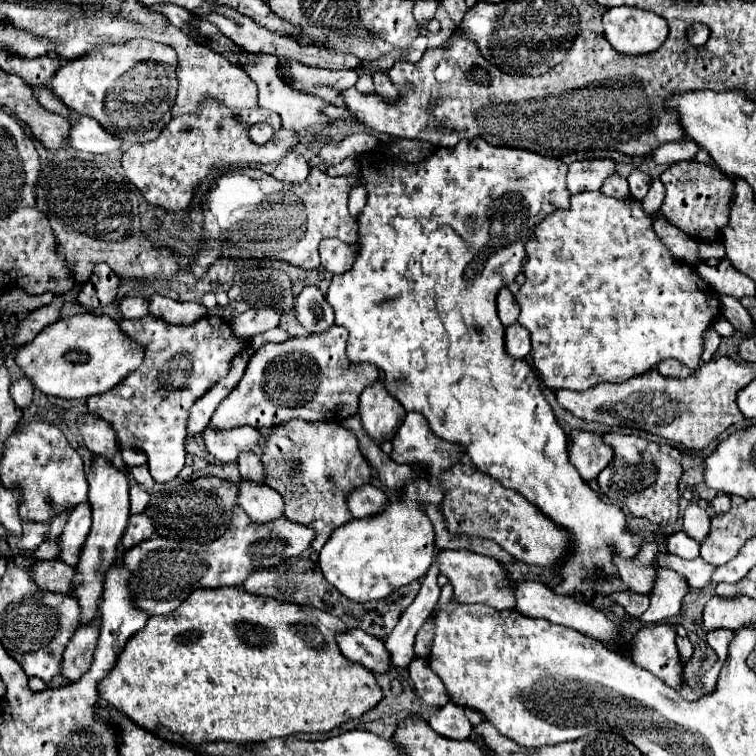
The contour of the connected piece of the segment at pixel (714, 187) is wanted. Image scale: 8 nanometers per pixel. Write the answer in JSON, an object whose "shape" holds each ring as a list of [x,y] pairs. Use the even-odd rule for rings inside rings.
{"shape":[[[697,161],[673,163],[659,179],[665,185],[665,199],[661,205],[665,219],[679,227],[685,235],[693,237],[697,243],[719,243],[721,231],[729,223],[729,203],[735,183],[717,167]]]}

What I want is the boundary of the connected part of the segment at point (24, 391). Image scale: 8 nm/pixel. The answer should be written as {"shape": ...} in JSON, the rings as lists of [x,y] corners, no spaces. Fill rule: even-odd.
{"shape":[[[27,377],[15,381],[11,385],[11,397],[17,403],[17,407],[21,407],[21,409],[23,407],[29,407],[31,405],[31,399],[33,399],[33,383]]]}

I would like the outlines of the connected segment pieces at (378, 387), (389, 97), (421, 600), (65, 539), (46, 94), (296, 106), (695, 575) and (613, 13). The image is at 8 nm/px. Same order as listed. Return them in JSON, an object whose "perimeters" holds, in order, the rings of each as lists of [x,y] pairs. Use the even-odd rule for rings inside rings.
{"perimeters":[[[[377,379],[373,385],[369,385],[361,393],[359,401],[359,417],[363,423],[363,429],[377,441],[391,439],[399,425],[403,423],[405,409],[395,397],[387,391],[383,379]]],[[[375,73],[373,75],[373,81],[375,81],[375,93],[385,101],[385,103],[395,103],[401,95],[399,95],[399,89],[391,83],[389,75],[387,73]]],[[[435,563],[427,571],[427,577],[421,581],[421,589],[415,597],[415,601],[403,611],[397,627],[383,637],[383,645],[391,655],[393,665],[397,667],[407,667],[411,659],[415,657],[413,653],[413,641],[419,631],[419,627],[429,619],[433,613],[437,601],[439,601],[439,585],[437,585],[437,575],[439,569],[435,569]]],[[[81,503],[71,511],[69,523],[65,525],[63,533],[61,533],[61,555],[59,559],[63,559],[69,565],[77,565],[79,563],[79,553],[83,551],[85,545],[85,537],[91,531],[91,505]]],[[[33,87],[33,95],[37,97],[37,101],[41,101],[41,105],[45,109],[49,109],[49,111],[65,117],[65,119],[73,119],[73,111],[53,91],[49,91],[47,87],[45,89],[43,87]]],[[[243,53],[239,57],[241,67],[247,71],[247,75],[251,79],[255,79],[257,87],[259,87],[259,107],[275,111],[277,115],[281,115],[283,127],[285,129],[293,129],[293,131],[303,131],[309,129],[311,135],[321,135],[325,129],[329,129],[331,125],[331,117],[325,115],[325,107],[329,107],[331,103],[323,101],[317,95],[307,95],[307,93],[299,93],[289,89],[277,75],[277,67],[279,67],[279,59],[275,55],[267,55],[267,53]]],[[[663,545],[661,547],[661,555],[657,557],[657,565],[659,567],[667,567],[667,569],[677,571],[679,575],[683,575],[687,579],[687,583],[691,587],[699,587],[701,589],[701,587],[711,583],[711,575],[715,571],[715,565],[705,563],[701,557],[687,561],[687,559],[681,559],[681,557],[675,557],[675,555],[667,555],[665,551],[667,549]]],[[[611,7],[603,13],[605,37],[613,49],[627,55],[643,55],[659,49],[667,35],[667,21],[645,9]]]]}

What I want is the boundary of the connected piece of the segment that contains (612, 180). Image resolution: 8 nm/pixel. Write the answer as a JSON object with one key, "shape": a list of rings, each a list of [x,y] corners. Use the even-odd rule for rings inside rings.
{"shape":[[[619,173],[609,175],[609,177],[603,181],[601,191],[607,193],[607,195],[613,195],[613,197],[617,197],[617,199],[627,199],[627,197],[631,197],[631,195],[629,195],[627,179],[625,179],[623,175],[619,175]]]}

